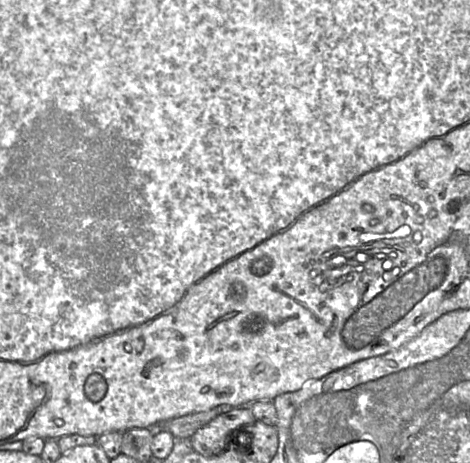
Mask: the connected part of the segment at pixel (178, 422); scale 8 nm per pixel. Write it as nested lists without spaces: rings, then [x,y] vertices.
[[[217,406],[208,411],[188,414],[164,423],[161,429],[169,431],[176,440],[188,440],[197,430],[207,425],[216,416],[232,408],[231,406]]]

